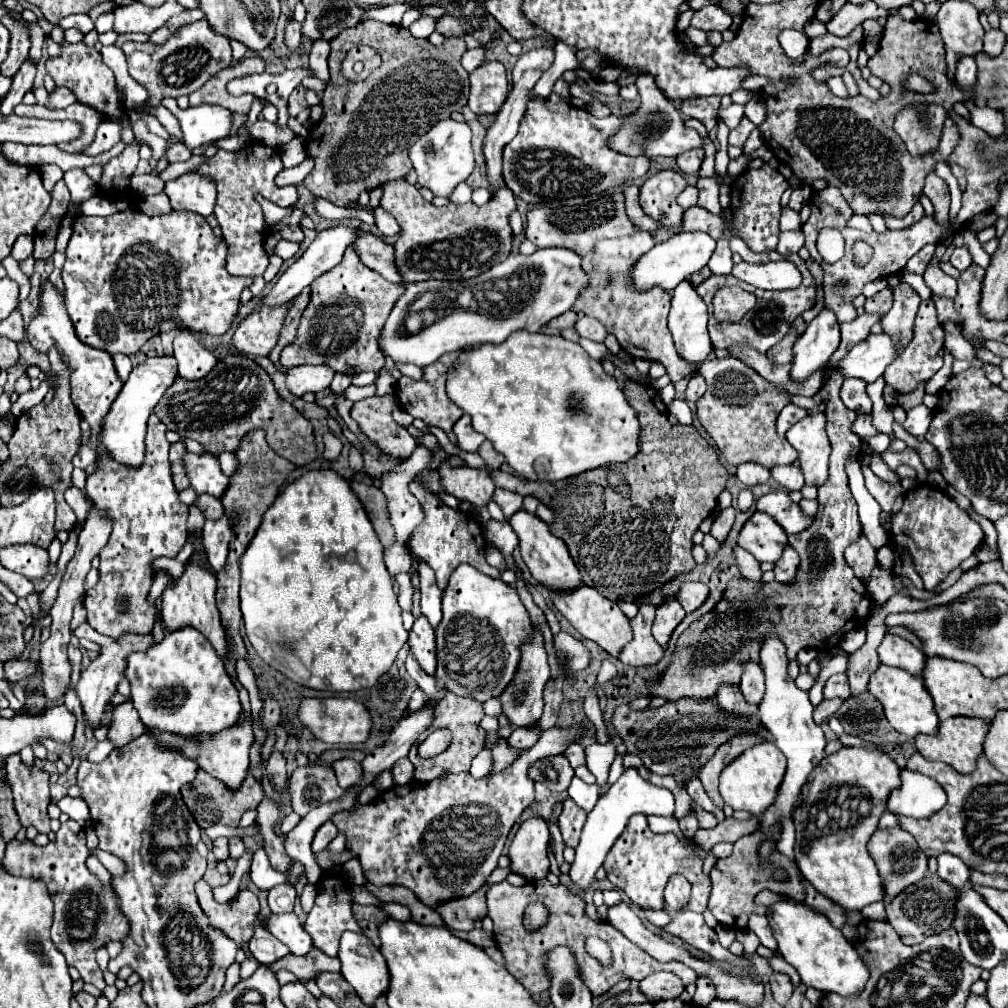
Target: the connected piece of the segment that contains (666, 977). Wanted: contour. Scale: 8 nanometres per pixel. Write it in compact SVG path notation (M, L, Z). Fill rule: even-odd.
M655 972L639 982L639 990L647 996L647 1000L659 1002L667 998L679 998L685 990L685 984L671 972Z

